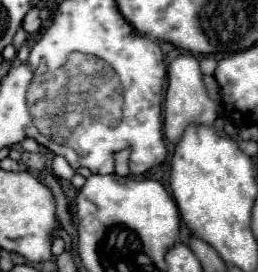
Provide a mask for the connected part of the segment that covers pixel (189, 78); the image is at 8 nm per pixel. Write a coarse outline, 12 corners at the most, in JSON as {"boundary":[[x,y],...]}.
{"boundary":[[194,56],[168,68],[164,136],[178,144],[190,124],[212,126],[218,104]]}

